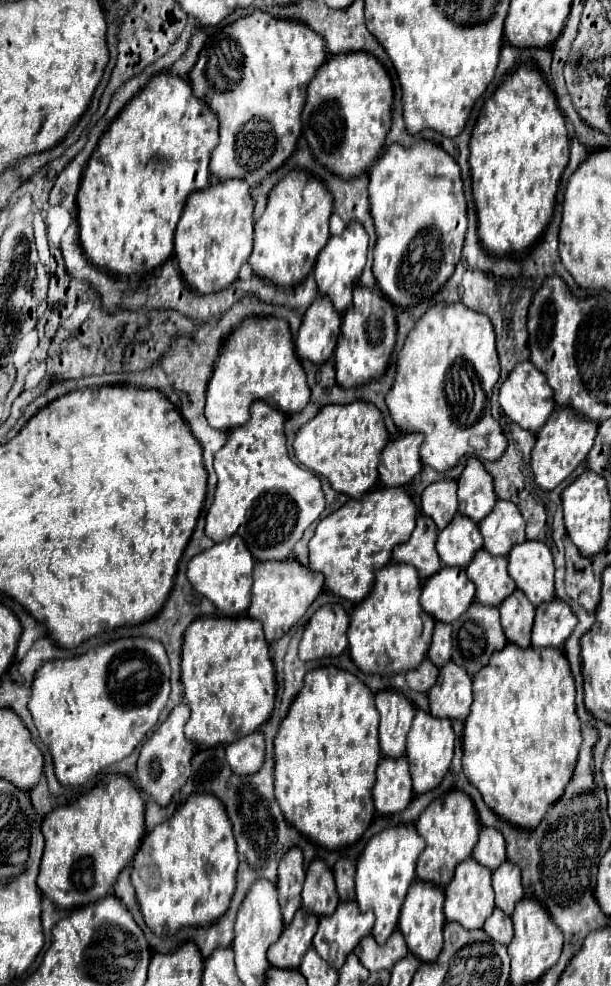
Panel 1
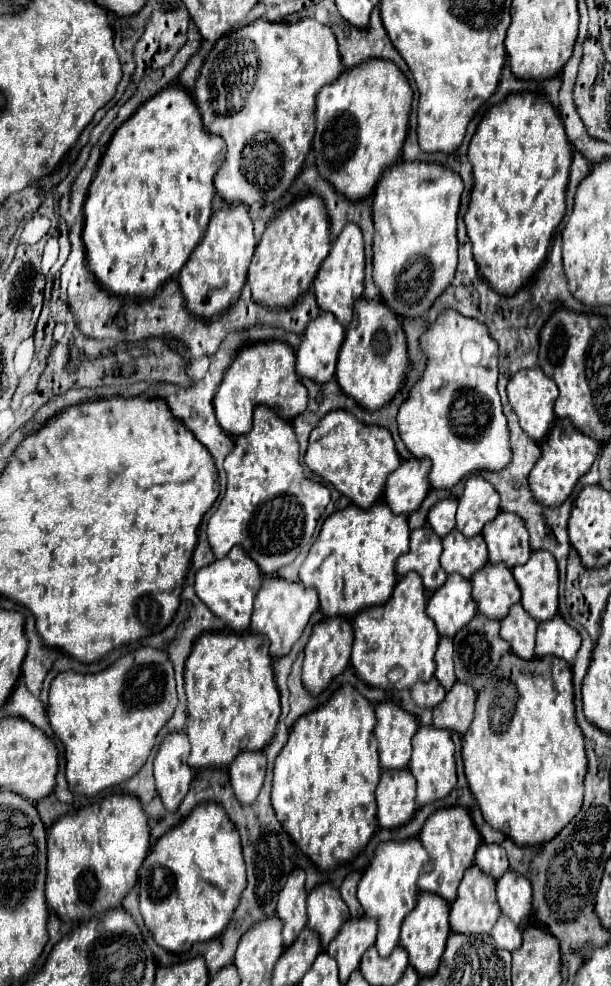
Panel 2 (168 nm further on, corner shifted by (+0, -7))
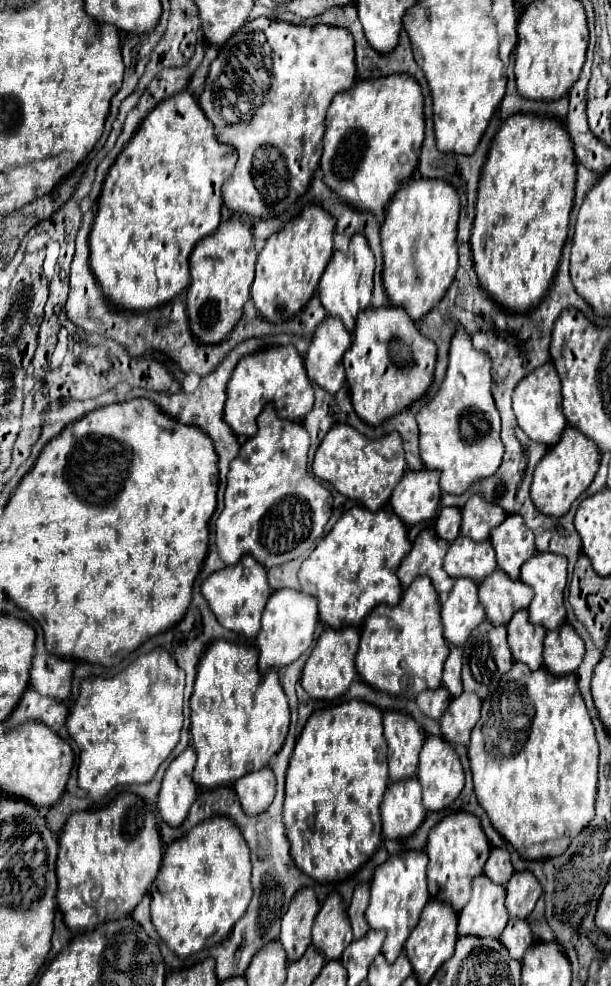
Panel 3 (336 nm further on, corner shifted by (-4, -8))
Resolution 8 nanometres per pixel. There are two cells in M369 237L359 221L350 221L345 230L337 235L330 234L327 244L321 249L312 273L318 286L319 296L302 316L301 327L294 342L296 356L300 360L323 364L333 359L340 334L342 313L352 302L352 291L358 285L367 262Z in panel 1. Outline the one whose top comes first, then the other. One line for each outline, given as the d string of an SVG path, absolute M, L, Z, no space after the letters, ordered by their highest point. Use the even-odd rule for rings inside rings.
M350 221L345 230L337 235L330 234L327 244L321 249L312 273L318 286L318 294L331 298L335 310L342 314L352 302L352 291L358 285L367 262L369 237L359 221Z
M320 294L302 316L294 342L300 360L323 364L333 359L340 334L342 314L335 310L331 298Z

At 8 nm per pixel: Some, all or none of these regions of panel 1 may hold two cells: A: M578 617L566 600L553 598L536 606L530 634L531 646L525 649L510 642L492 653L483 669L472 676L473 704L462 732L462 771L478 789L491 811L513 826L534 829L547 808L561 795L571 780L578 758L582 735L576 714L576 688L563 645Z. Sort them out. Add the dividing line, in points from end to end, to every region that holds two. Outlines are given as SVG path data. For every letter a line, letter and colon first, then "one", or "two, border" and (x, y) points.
A: two, border (531, 646), (541, 648), (553, 645), (561, 648)

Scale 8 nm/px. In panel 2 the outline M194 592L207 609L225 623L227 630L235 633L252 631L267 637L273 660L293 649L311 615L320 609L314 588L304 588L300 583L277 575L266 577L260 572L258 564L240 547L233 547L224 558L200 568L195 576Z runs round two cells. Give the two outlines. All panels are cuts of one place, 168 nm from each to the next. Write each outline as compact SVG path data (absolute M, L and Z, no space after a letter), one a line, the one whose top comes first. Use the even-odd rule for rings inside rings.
M233 547L227 556L218 558L197 571L194 592L203 604L207 605L207 609L225 623L227 630L246 633L250 629L254 601L264 576L258 564L244 550Z
M277 575L262 578L259 593L254 601L254 610L249 631L265 636L270 643L269 653L273 660L287 655L297 640L301 638L311 615L320 609L317 592L314 588L291 582Z

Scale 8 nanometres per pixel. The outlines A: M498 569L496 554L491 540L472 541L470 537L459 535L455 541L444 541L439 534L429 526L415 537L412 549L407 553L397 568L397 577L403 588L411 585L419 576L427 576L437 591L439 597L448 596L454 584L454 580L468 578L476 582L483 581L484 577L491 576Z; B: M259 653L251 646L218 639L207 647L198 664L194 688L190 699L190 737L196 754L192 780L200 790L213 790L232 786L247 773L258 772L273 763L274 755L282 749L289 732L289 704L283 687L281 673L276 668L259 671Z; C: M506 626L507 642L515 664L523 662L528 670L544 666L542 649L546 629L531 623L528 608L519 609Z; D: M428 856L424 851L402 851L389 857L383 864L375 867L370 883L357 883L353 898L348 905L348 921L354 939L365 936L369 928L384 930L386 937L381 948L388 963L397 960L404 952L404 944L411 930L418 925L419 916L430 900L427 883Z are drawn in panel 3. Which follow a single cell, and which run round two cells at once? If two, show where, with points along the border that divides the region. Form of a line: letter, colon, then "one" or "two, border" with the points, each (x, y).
A: two, border (450, 543), (444, 554), (441, 566), (453, 580)
B: one
C: one
D: two, border (368, 884), (369, 901), (364, 916), (369, 927)

